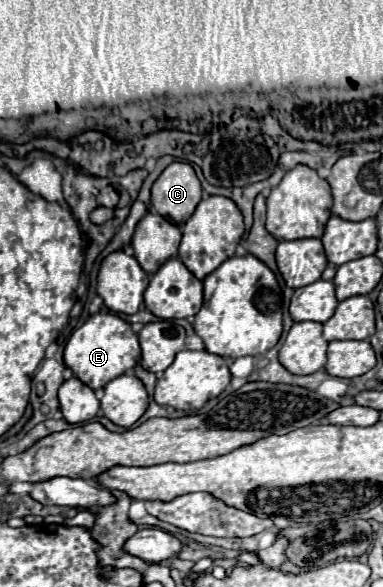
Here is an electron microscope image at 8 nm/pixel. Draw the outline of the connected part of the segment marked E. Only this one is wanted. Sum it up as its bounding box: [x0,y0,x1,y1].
[64,312,140,390]

